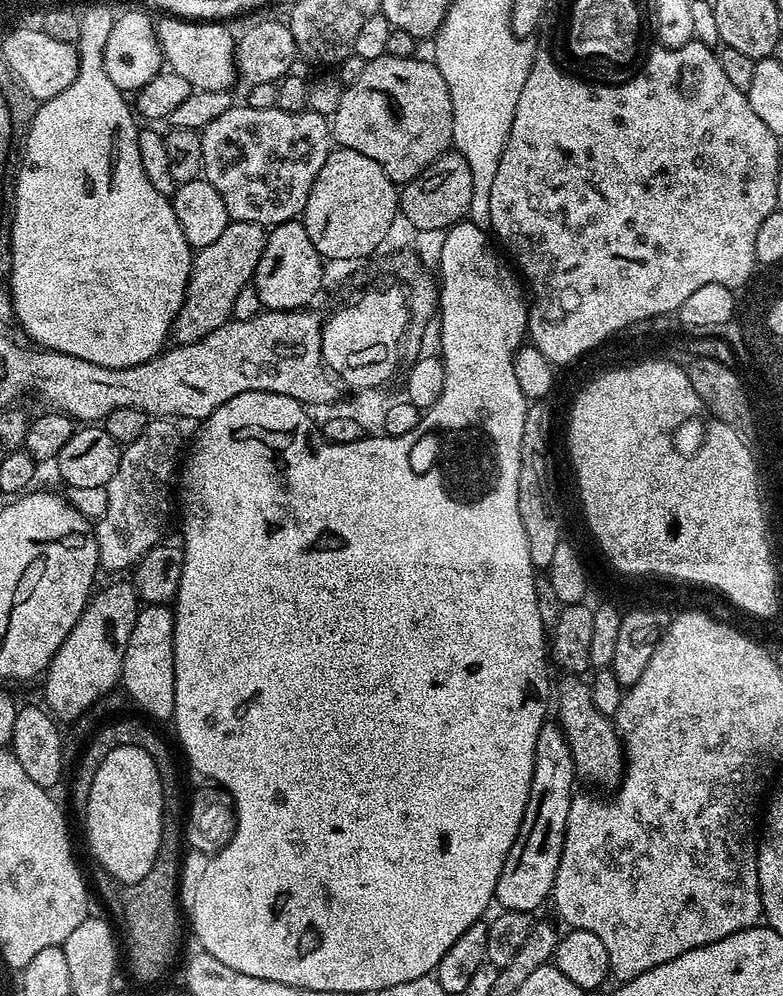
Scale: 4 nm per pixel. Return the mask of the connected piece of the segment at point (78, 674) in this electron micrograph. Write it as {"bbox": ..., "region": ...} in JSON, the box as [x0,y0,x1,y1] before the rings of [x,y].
{"bbox":[42,582,138,722],"region":[[[128,582],[112,584],[99,592],[100,589],[89,599],[74,630],[70,630],[42,676],[43,703],[47,711],[60,722],[78,719],[87,708],[94,707],[122,680],[124,651],[128,645],[130,630],[136,621],[138,597],[135,588]]]}

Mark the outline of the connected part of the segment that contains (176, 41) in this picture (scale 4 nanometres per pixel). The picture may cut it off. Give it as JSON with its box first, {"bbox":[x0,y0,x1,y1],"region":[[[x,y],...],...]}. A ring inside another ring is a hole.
{"bbox":[156,18,238,92],"region":[[[164,18],[156,24],[156,36],[167,67],[182,74],[193,89],[202,92],[222,92],[231,89],[238,80],[236,70],[237,41],[220,22],[189,22],[187,19]]]}

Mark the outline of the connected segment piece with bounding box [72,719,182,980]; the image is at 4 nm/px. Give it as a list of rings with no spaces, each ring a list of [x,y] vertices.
[[[116,720],[108,724],[88,744],[80,765],[76,768],[76,777],[72,788],[80,794],[87,794],[94,782],[98,766],[110,754],[113,746],[129,744],[146,750],[160,771],[160,781],[164,787],[164,836],[160,840],[160,852],[156,864],[137,884],[107,882],[100,888],[104,900],[108,903],[111,923],[118,933],[122,952],[128,955],[128,968],[140,980],[156,980],[172,964],[176,956],[176,943],[180,940],[180,918],[178,911],[178,877],[181,875],[182,851],[182,804],[180,808],[180,772],[172,761],[172,752],[168,744],[152,728],[147,728],[140,720]]]

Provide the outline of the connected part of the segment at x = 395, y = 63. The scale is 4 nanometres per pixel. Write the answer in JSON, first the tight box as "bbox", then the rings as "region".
{"bbox":[330,53,454,186],"region":[[[385,53],[376,59],[369,60],[365,63],[362,74],[358,74],[358,78],[354,78],[354,82],[347,85],[341,94],[341,100],[337,104],[336,111],[330,116],[330,132],[334,137],[335,143],[341,148],[353,148],[362,154],[366,154],[366,158],[374,158],[380,164],[384,165],[386,174],[391,178],[392,183],[397,186],[407,185],[409,182],[415,181],[423,176],[425,170],[439,158],[442,153],[449,151],[452,144],[452,131],[454,130],[454,106],[450,102],[450,90],[446,86],[446,82],[442,78],[442,74],[438,70],[433,61],[420,60],[421,57],[415,56],[406,58],[398,58],[396,55]]]}

